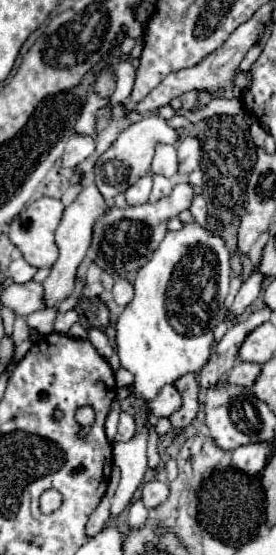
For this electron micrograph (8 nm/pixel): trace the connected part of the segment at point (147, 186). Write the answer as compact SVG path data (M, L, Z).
M145 174L143 178L139 178L139 182L127 188L125 196L127 196L127 202L135 206L135 204L145 204L149 200L149 192L151 192L151 174Z

